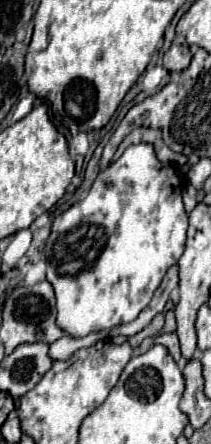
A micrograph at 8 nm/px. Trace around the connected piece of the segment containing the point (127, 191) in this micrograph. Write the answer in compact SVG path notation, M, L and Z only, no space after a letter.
M139 143L139 145L131 145L123 151L123 155L111 163L111 167L107 167L105 171L99 171L97 179L93 181L93 187L89 189L87 197L81 201L81 203L75 203L71 209L67 209L63 215L59 215L55 221L53 221L53 229L51 229L51 235L47 239L47 245L45 245L45 255L47 255L47 281L53 285L55 289L55 297L57 297L57 325L71 337L85 337L89 333L95 333L95 331L107 331L107 329L113 329L117 325L123 325L123 323L129 323L133 321L141 309L145 309L155 293L155 289L159 287L161 279L165 277L167 269L171 265L175 265L185 249L185 235L187 235L187 213L185 213L185 207L183 207L183 199L181 199L181 193L183 193L183 177L179 175L177 167L171 165L171 163L161 163L157 157L155 157L155 151L151 145L147 143Z

